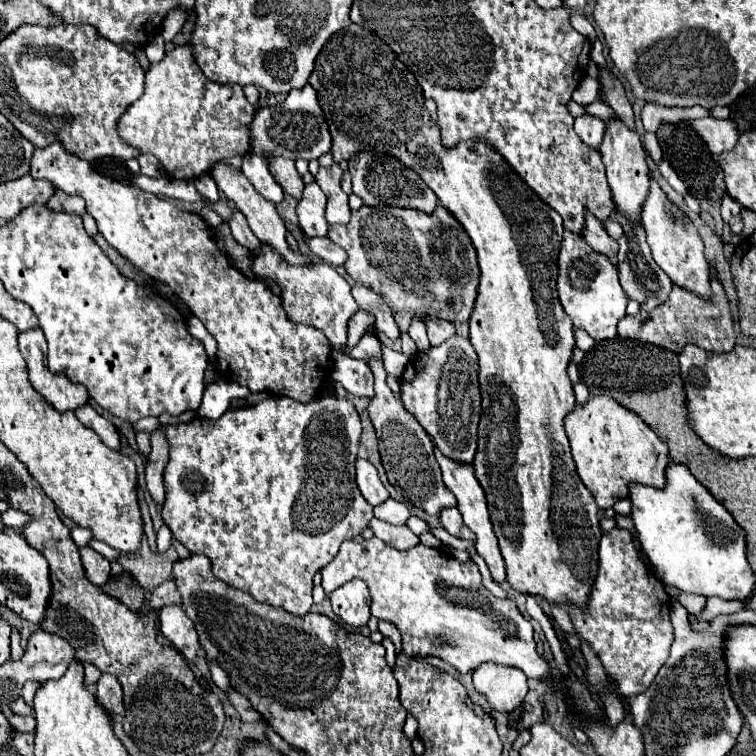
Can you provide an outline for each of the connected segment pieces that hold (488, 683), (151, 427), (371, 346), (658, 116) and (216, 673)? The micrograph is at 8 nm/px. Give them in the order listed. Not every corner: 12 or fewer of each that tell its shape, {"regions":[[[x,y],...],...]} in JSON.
{"regions":[[[487,663],[473,673],[475,691],[493,711],[515,711],[527,677]],[[145,417],[133,423],[136,432],[152,433],[159,427],[155,417]],[[363,337],[353,351],[355,359],[379,357],[379,341]],[[647,103],[641,111],[645,131],[709,115],[701,105],[679,109]],[[207,661],[211,679],[221,691],[231,687],[219,665]]]}

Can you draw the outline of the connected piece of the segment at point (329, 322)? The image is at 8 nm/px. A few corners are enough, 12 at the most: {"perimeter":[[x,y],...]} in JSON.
{"perimeter":[[263,245],[253,269],[281,287],[293,323],[323,331],[347,353],[359,309],[327,263],[289,267]]}

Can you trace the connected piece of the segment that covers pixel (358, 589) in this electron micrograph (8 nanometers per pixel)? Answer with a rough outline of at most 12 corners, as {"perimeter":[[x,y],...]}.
{"perimeter":[[349,581],[329,595],[333,613],[365,627],[369,589]]}

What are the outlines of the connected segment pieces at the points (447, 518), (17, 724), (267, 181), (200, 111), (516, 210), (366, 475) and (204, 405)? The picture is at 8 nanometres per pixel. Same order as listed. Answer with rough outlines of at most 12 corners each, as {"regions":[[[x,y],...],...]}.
{"regions":[[[457,507],[441,509],[439,523],[453,537],[475,541]],[[11,715],[13,729],[29,733],[35,729],[33,715]],[[247,155],[241,171],[275,205],[283,189],[271,177],[263,157]],[[185,43],[149,65],[117,133],[191,181],[249,153],[255,107]],[[361,25],[309,83],[335,163],[411,167],[481,267],[475,475],[509,585],[585,605],[563,221],[487,143],[445,149]],[[357,459],[357,485],[371,505],[389,497],[367,459]],[[213,381],[197,415],[219,419],[249,389],[231,381]]]}

